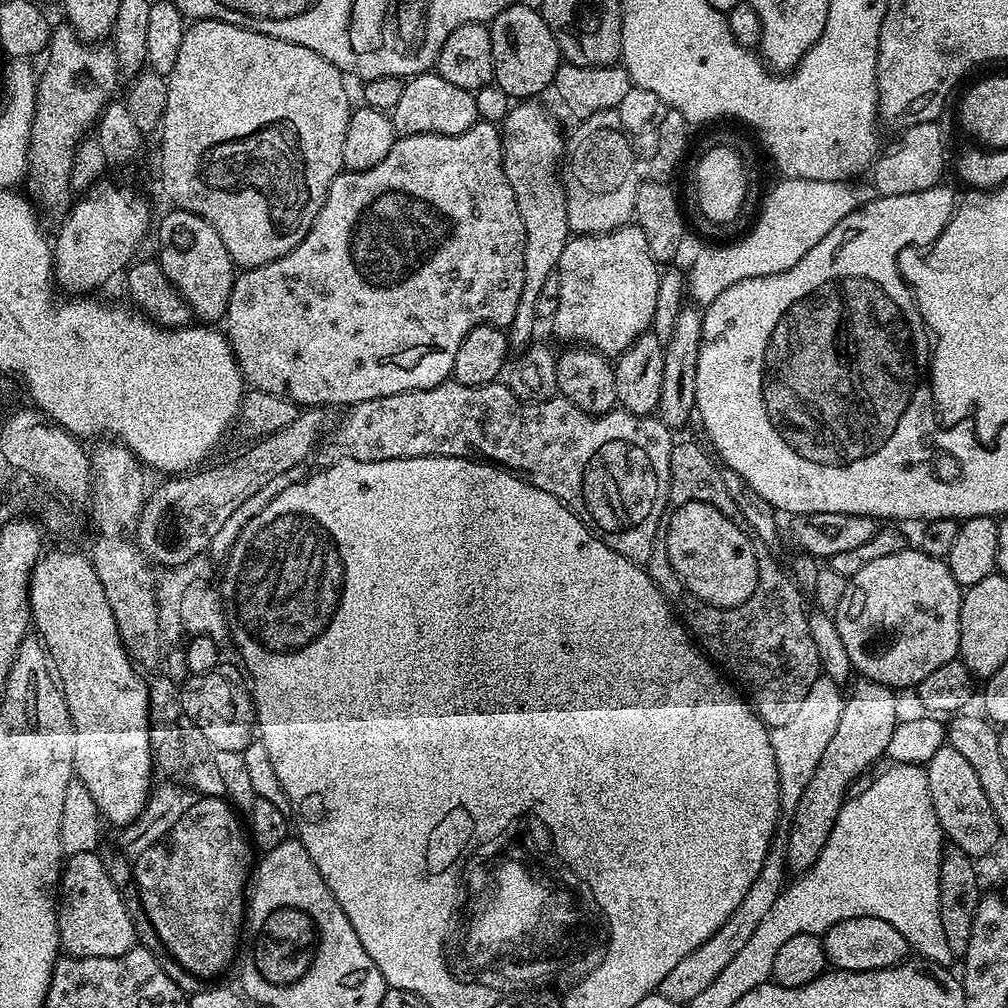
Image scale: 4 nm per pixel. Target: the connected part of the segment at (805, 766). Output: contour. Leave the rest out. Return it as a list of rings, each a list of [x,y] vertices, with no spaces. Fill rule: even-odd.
[[[821,674],[814,682],[814,686],[810,686],[810,691],[806,693],[806,699],[802,701],[794,718],[790,718],[790,722],[782,722],[782,726],[771,729],[774,762],[778,766],[780,806],[785,813],[795,812],[806,786],[810,786],[810,778],[814,778],[814,770],[818,770],[818,762],[822,762],[826,745],[830,738],[834,738],[838,722],[842,722],[845,699],[841,685]]]

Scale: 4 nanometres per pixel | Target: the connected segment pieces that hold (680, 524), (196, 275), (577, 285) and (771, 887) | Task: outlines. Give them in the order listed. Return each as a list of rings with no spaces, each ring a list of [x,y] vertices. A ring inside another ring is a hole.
[[[686,503],[672,513],[664,534],[666,552],[685,589],[716,608],[733,608],[744,602],[757,586],[757,558],[749,533],[706,503]]]
[[[172,210],[172,213],[160,224],[160,269],[170,278],[170,282],[180,291],[182,298],[192,307],[192,315],[200,322],[223,321],[228,314],[228,303],[232,287],[238,275],[218,230],[210,226],[198,214],[183,210]]]
[[[632,222],[613,232],[603,232],[597,236],[576,236],[569,239],[566,250],[562,250],[558,275],[558,310],[550,318],[552,328],[564,342],[575,342],[580,346],[595,348],[603,356],[619,357],[643,332],[649,331],[658,302],[658,282],[661,269],[658,261],[650,254],[646,234]]]
[[[773,839],[772,845],[768,847],[762,870],[758,874],[758,878],[754,878],[754,882],[746,890],[742,902],[738,902],[738,910],[734,910],[734,914],[730,914],[730,918],[726,918],[724,925],[710,938],[706,938],[706,942],[702,942],[702,946],[698,946],[698,950],[686,954],[686,958],[682,958],[682,962],[678,962],[678,966],[674,966],[674,970],[670,970],[670,974],[666,974],[666,978],[662,978],[658,989],[659,995],[665,996],[670,1002],[678,1002],[681,1006],[691,1005],[692,1000],[698,998],[698,994],[702,994],[702,990],[706,990],[706,986],[710,986],[714,982],[714,978],[718,978],[718,974],[722,974],[722,970],[726,970],[726,966],[730,966],[730,962],[734,962],[738,950],[742,950],[742,946],[746,946],[746,941],[753,936],[754,930],[758,930],[762,918],[766,918],[770,906],[774,906],[774,902],[778,902],[780,893],[786,887],[786,879],[784,880],[784,872],[786,873],[785,847],[783,839]]]

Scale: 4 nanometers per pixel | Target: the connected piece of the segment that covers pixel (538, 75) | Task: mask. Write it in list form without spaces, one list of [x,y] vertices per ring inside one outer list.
[[[514,2],[490,22],[494,54],[494,84],[509,98],[536,98],[553,87],[562,57],[550,26],[535,7]]]

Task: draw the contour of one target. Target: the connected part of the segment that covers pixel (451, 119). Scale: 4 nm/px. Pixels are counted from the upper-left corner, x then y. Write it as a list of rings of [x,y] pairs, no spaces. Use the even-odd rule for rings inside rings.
[[[434,70],[423,72],[421,76],[411,77],[405,83],[398,106],[394,106],[390,113],[394,130],[400,136],[414,134],[442,134],[453,136],[470,130],[481,119],[475,95],[462,86],[454,86],[454,82],[446,82]]]

